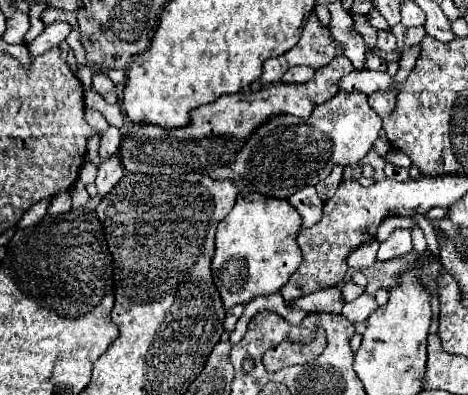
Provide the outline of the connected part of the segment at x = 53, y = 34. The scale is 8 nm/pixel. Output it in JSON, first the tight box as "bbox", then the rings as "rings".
{"bbox":[27,22,71,56],"rings":[[[55,22],[51,26],[45,26],[43,34],[27,46],[29,54],[39,56],[39,54],[51,50],[53,46],[59,46],[69,36],[69,32],[71,32],[71,24],[67,24],[67,22]]]}

